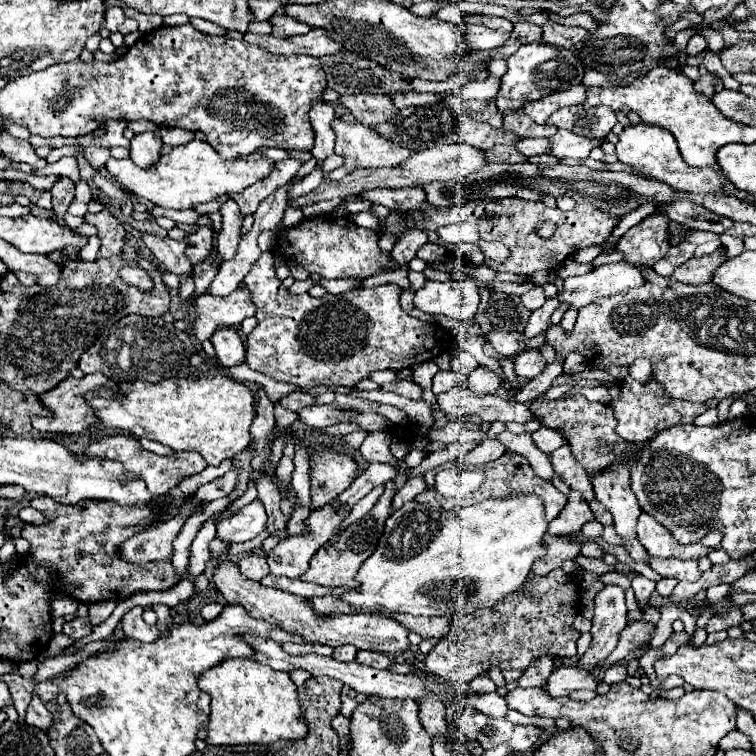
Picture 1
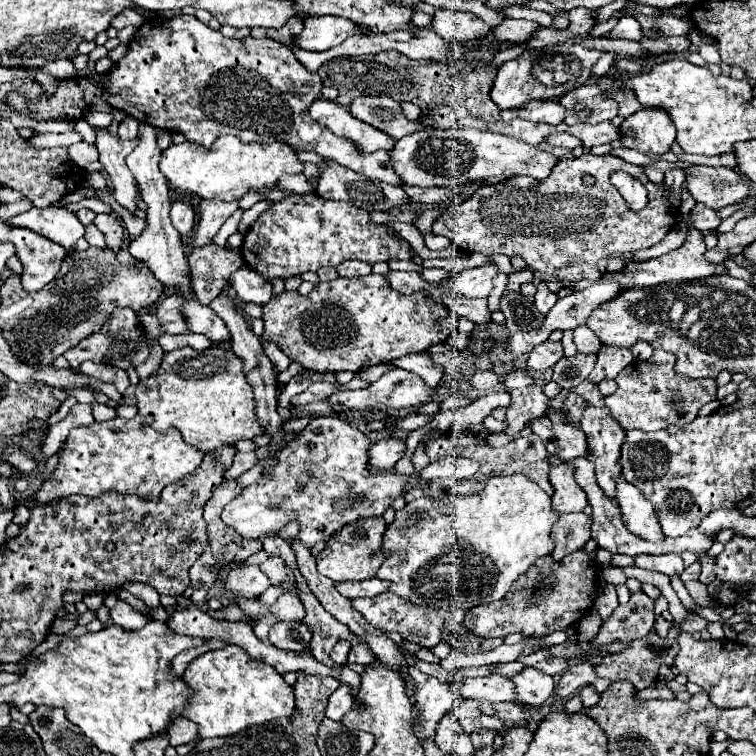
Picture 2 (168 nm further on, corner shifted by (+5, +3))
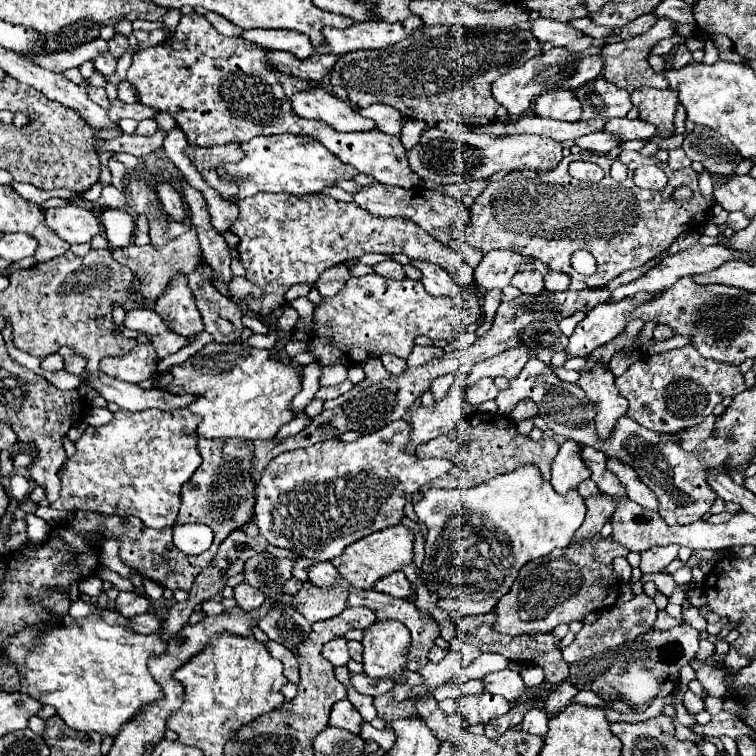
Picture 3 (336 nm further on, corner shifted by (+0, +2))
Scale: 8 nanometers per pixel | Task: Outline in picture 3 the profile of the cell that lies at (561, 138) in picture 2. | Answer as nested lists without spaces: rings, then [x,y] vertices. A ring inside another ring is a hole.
[[[595,132],[595,134],[577,138],[575,146],[585,150],[595,150],[595,152],[609,152],[611,148],[619,146],[619,138],[611,138],[611,134],[605,134],[605,132]]]

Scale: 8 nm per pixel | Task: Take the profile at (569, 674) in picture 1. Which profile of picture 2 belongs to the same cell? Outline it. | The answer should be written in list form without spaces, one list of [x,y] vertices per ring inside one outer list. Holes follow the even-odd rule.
[[[526,667],[522,673],[510,677],[514,681],[514,693],[518,693],[518,703],[540,707],[554,691],[554,679],[532,667]]]

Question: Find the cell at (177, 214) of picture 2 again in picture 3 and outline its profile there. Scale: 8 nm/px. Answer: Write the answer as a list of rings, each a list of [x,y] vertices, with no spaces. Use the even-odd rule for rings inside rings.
[[[159,184],[157,186],[159,192],[159,200],[163,204],[163,210],[177,222],[183,222],[187,218],[187,210],[185,210],[185,202],[183,196],[171,186],[171,184]]]

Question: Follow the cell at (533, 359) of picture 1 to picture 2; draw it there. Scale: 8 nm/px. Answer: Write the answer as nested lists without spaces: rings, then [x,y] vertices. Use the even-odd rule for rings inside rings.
[[[546,341],[546,343],[540,343],[536,345],[530,355],[528,355],[528,367],[530,369],[536,369],[536,371],[542,371],[542,369],[550,369],[556,365],[556,361],[560,361],[564,357],[564,347],[562,343],[552,343],[552,341]]]

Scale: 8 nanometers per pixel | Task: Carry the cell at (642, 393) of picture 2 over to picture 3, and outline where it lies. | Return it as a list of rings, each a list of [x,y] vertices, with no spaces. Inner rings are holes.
[[[683,346],[657,356],[643,356],[617,378],[619,392],[629,400],[627,416],[653,432],[681,432],[703,422],[727,396],[745,390],[739,366],[723,366],[703,358],[693,346]]]

